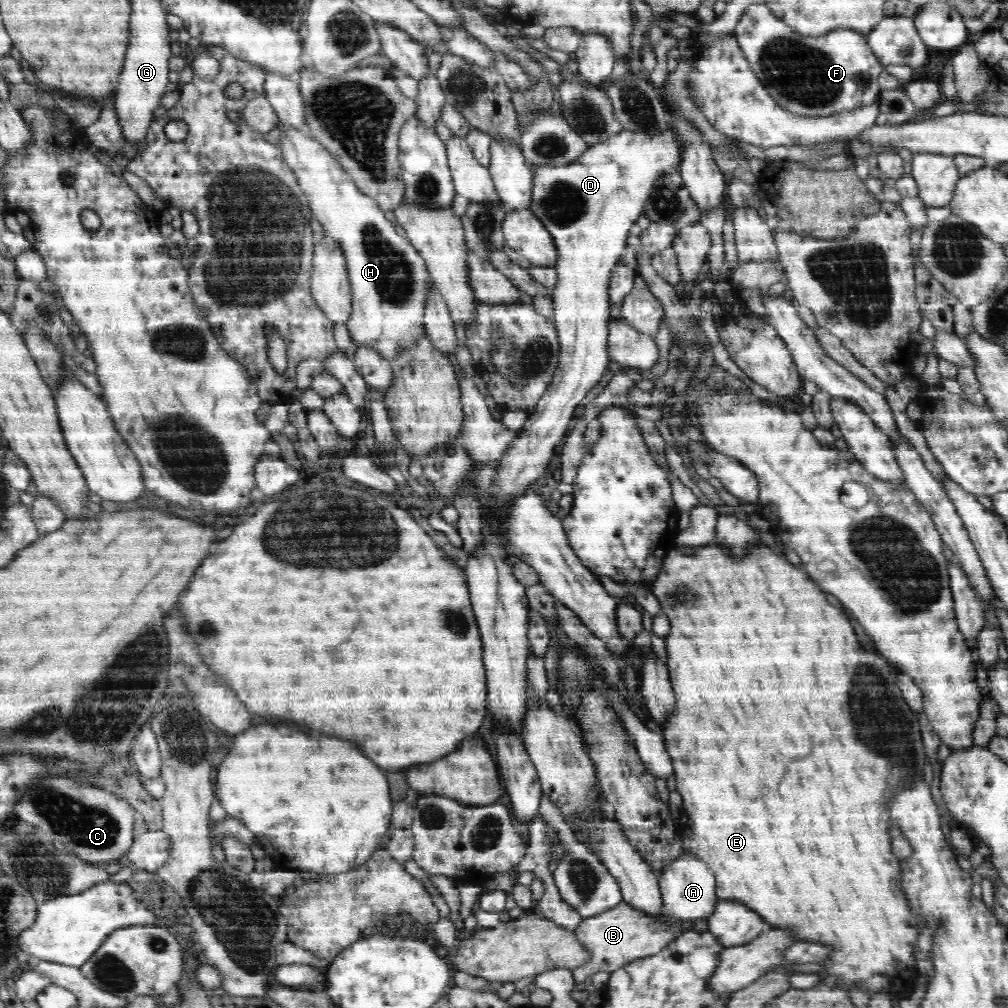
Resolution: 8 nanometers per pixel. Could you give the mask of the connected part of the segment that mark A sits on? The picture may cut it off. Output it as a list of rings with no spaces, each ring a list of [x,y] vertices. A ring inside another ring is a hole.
[[[682,852],[676,860],[662,869],[659,879],[663,908],[668,915],[678,920],[695,921],[697,918],[708,918],[715,911],[719,898],[714,874],[704,861],[694,855]]]

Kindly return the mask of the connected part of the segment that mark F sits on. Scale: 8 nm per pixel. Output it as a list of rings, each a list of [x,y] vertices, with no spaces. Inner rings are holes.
[[[758,1],[744,10],[734,30],[752,72],[773,100],[794,115],[833,116],[878,101],[878,76],[884,66],[869,47],[865,34],[839,28],[826,35],[804,36]]]

